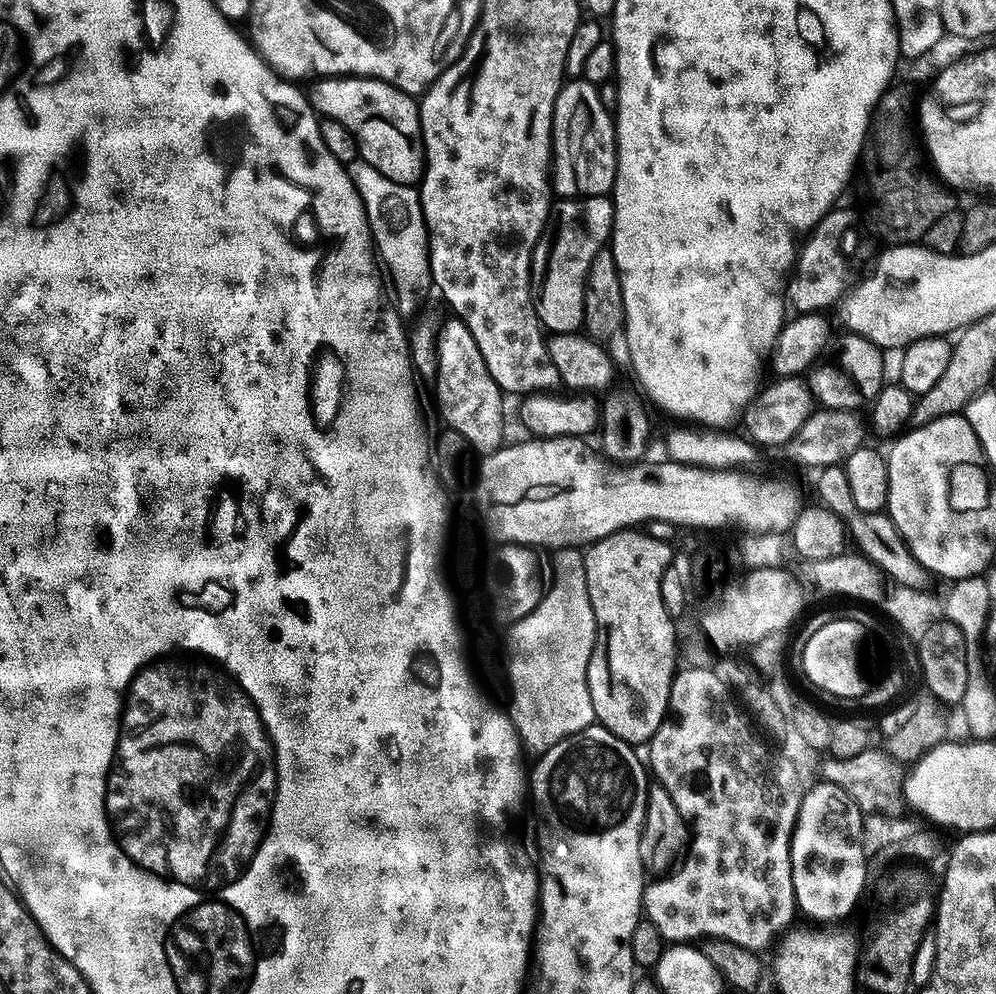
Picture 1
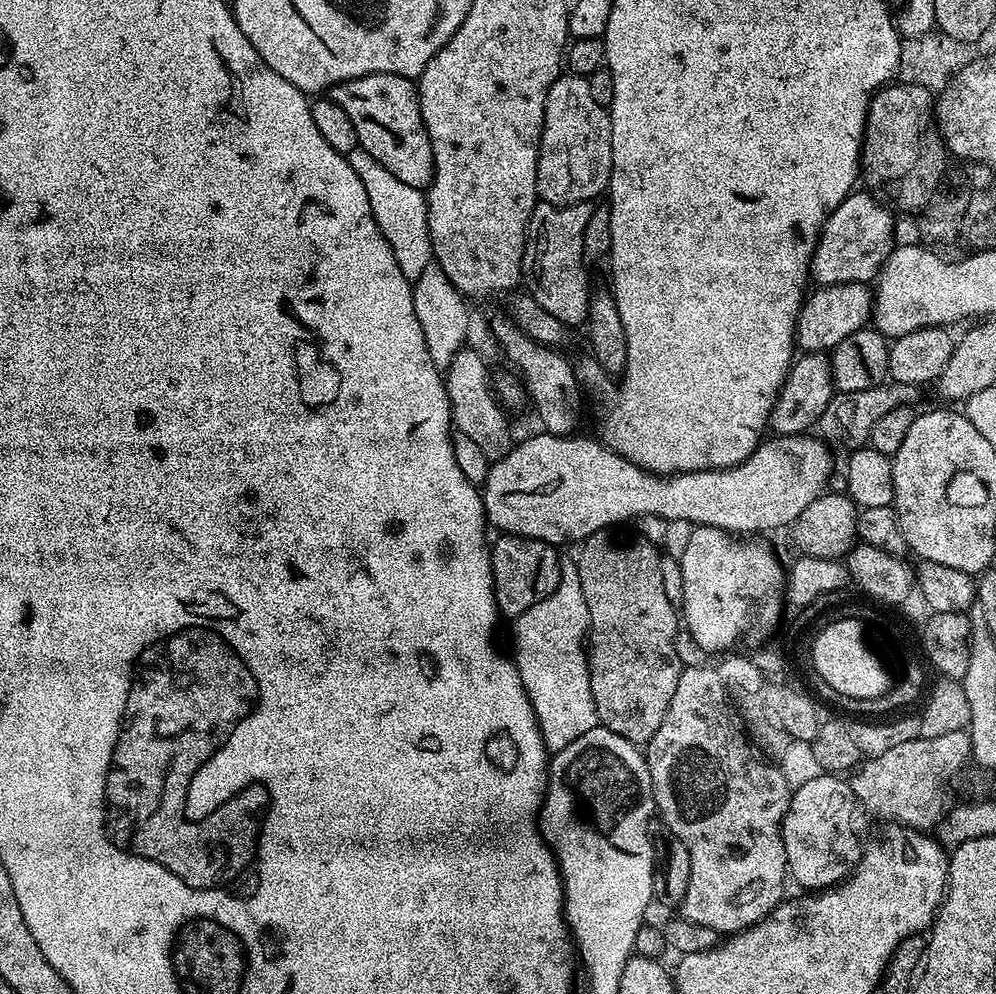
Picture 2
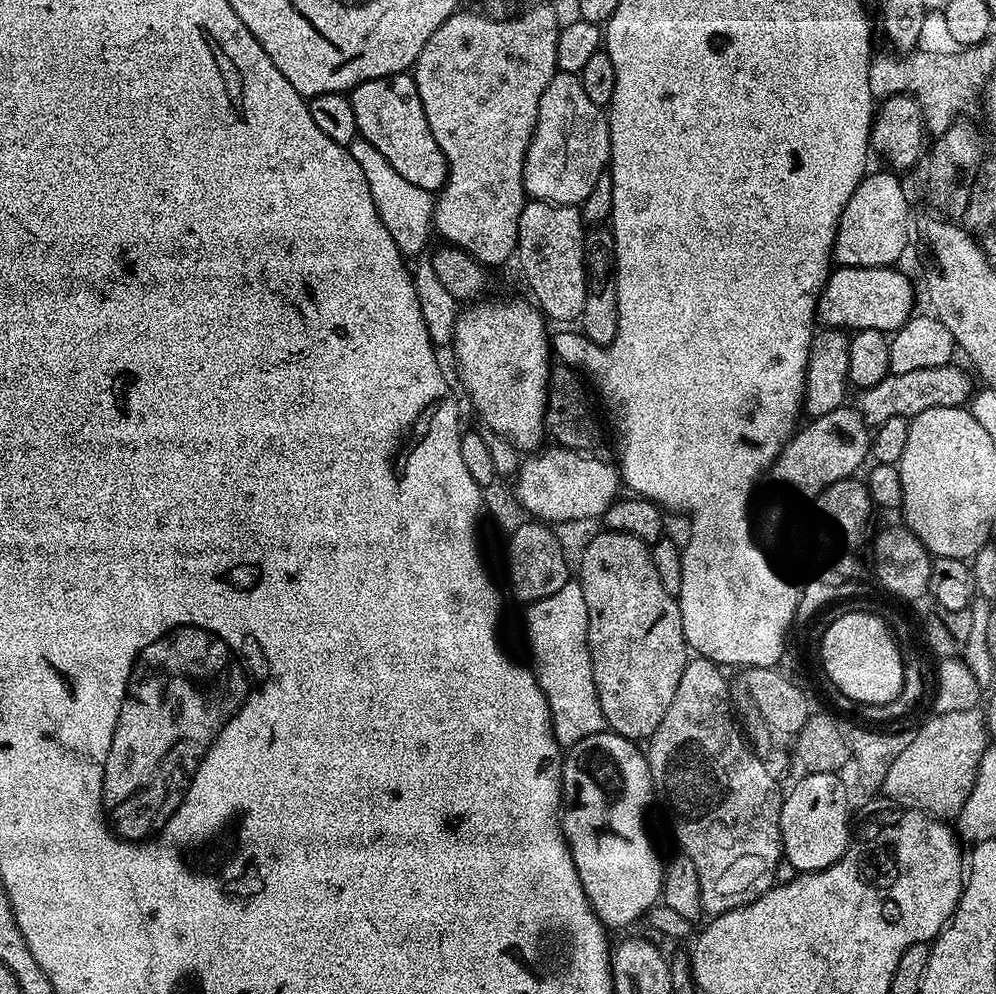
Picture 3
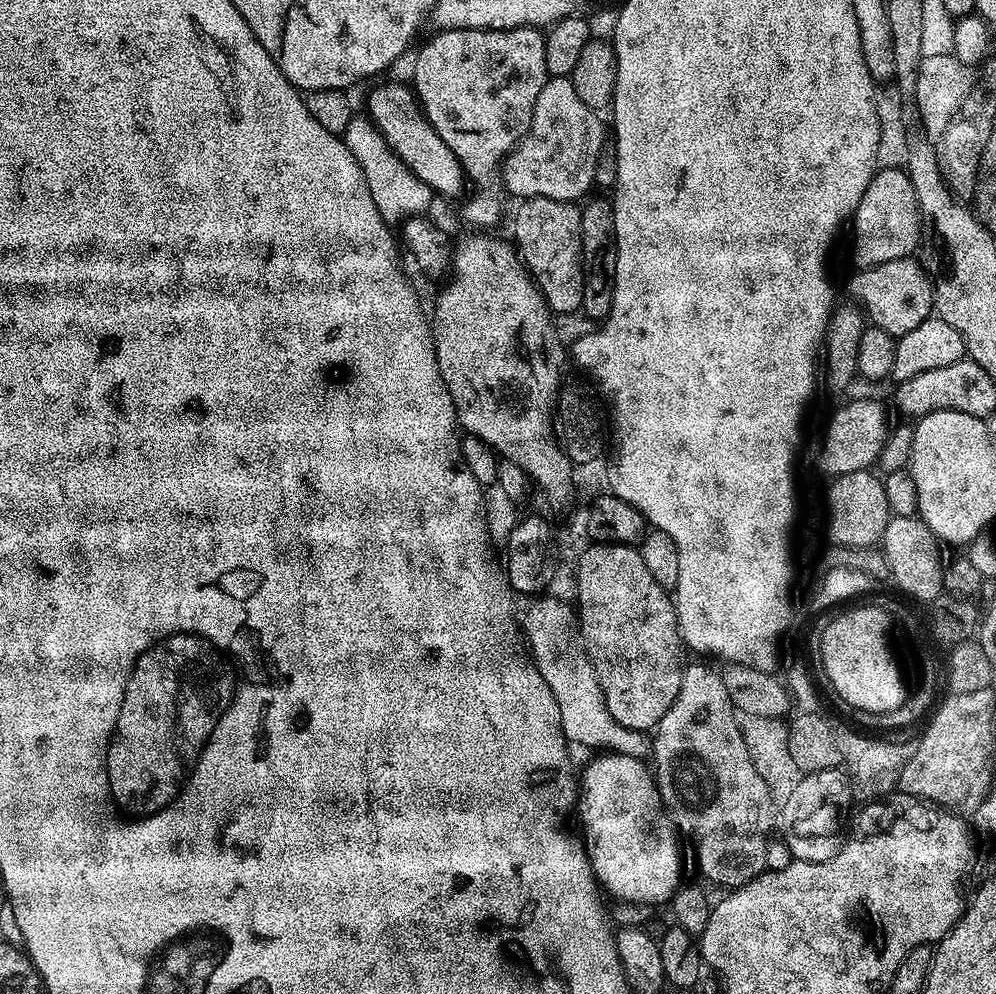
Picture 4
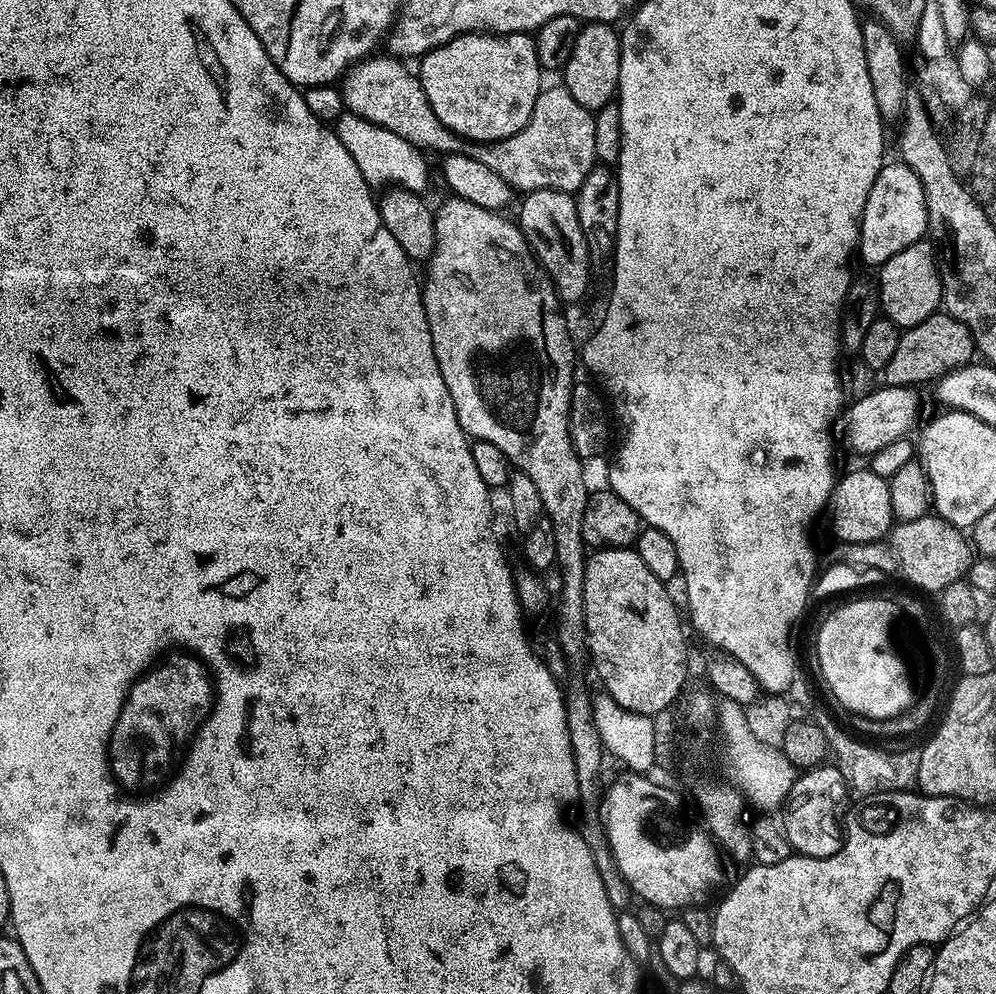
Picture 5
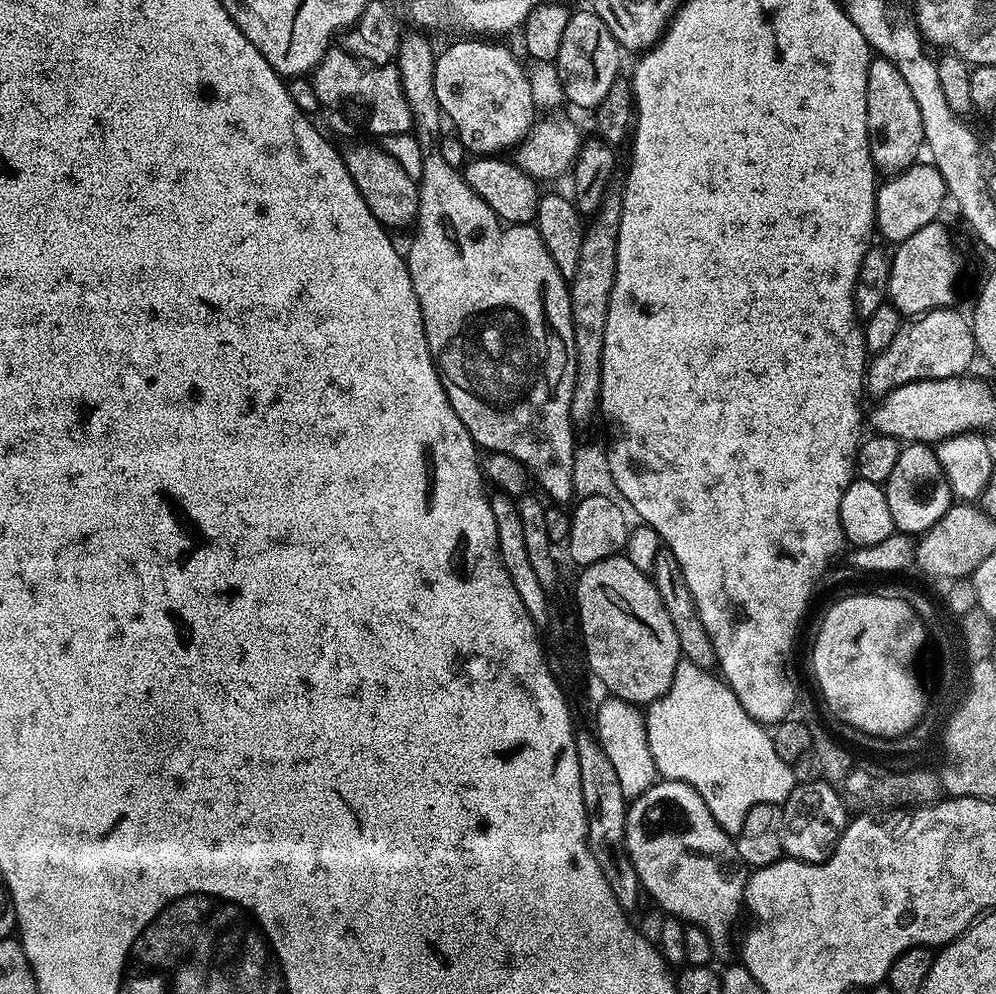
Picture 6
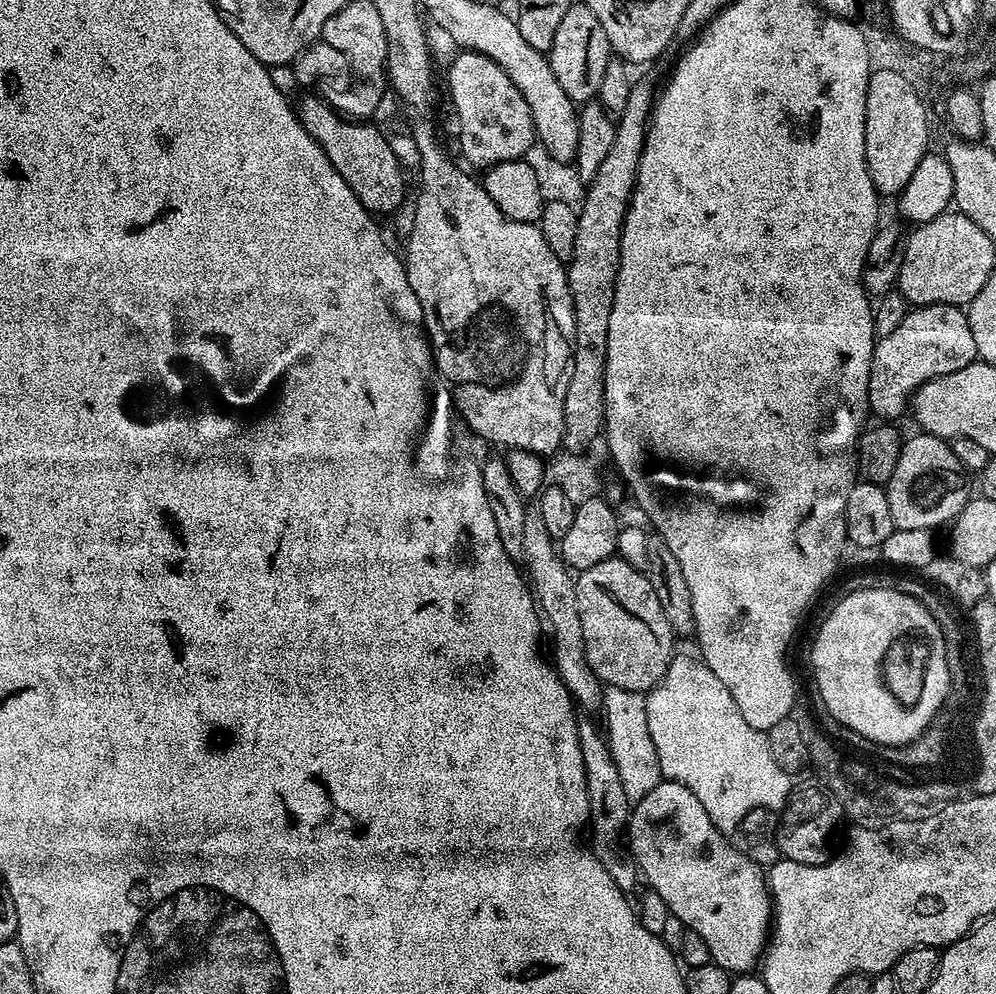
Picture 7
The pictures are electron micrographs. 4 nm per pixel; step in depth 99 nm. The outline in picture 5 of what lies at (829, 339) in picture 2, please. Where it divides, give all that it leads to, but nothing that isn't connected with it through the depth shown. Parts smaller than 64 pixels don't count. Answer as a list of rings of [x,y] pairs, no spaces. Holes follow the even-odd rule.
[[[927,239],[906,246],[894,258],[879,265],[878,287],[880,290],[880,307],[883,315],[896,323],[897,328],[907,330],[918,326],[926,318],[930,318],[941,307],[940,269],[938,256],[933,245]]]

